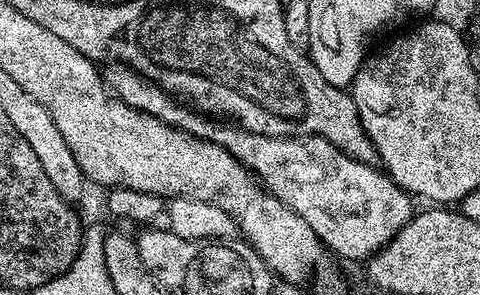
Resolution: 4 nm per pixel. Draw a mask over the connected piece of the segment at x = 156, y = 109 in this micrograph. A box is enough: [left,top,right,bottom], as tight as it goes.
[103,65,415,260]

